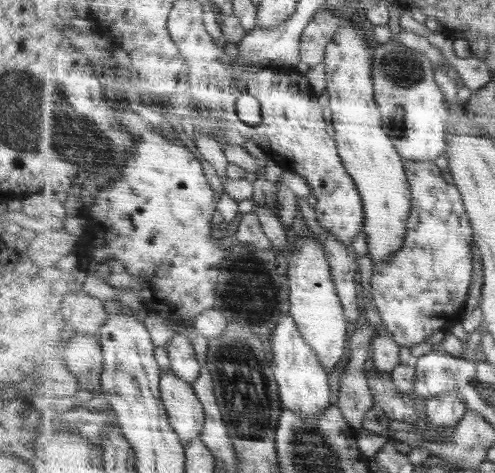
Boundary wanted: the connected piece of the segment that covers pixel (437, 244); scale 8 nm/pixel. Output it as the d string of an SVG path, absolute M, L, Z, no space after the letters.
M405 160L408 180L413 192L411 219L408 221L407 240L404 248L388 262L378 262L372 276L373 299L400 345L414 347L428 341L440 331L449 333L450 329L468 312L468 299L472 287L472 243L475 242L475 228L467 213L463 192L442 177L436 160Z

